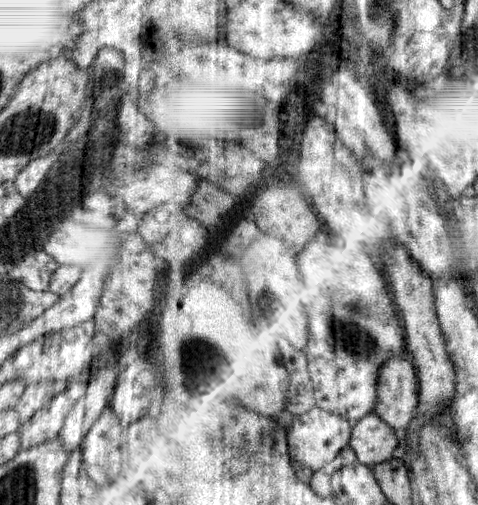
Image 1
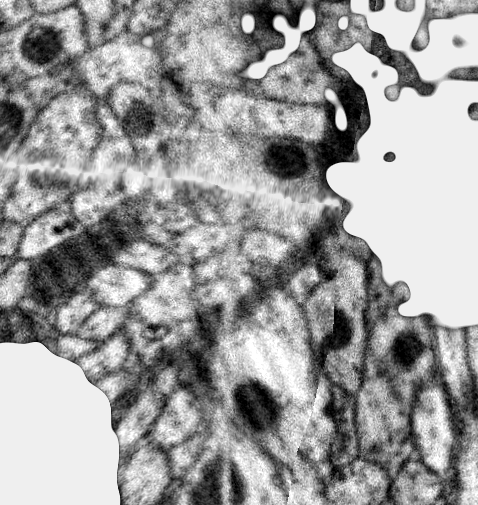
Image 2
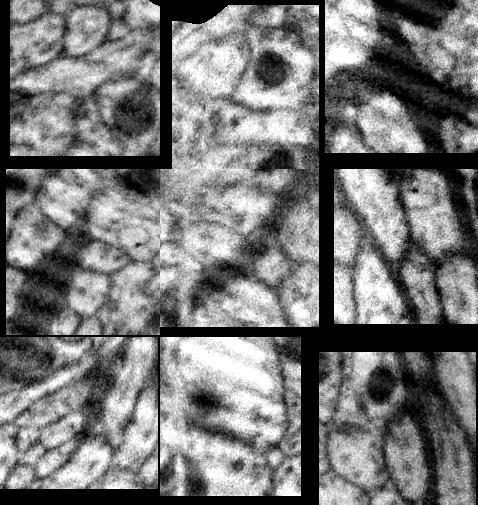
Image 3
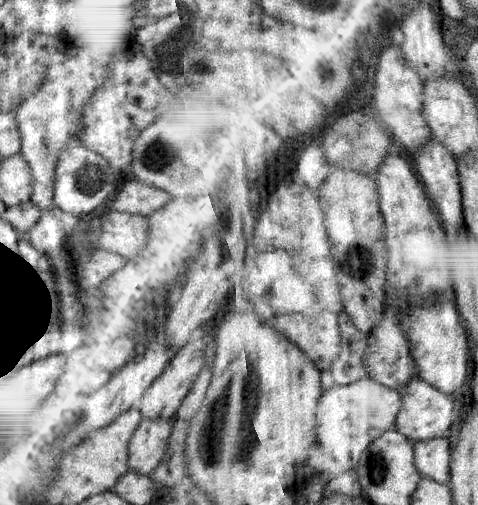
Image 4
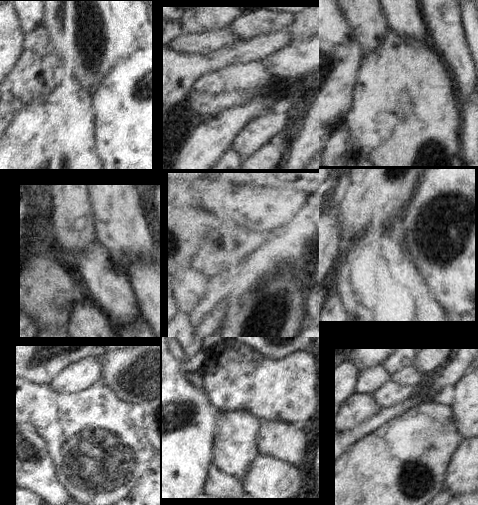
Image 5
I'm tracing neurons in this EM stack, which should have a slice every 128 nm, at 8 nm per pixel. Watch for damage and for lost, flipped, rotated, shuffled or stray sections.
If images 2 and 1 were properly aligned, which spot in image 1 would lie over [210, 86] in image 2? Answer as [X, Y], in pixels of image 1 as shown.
[178, 38]

